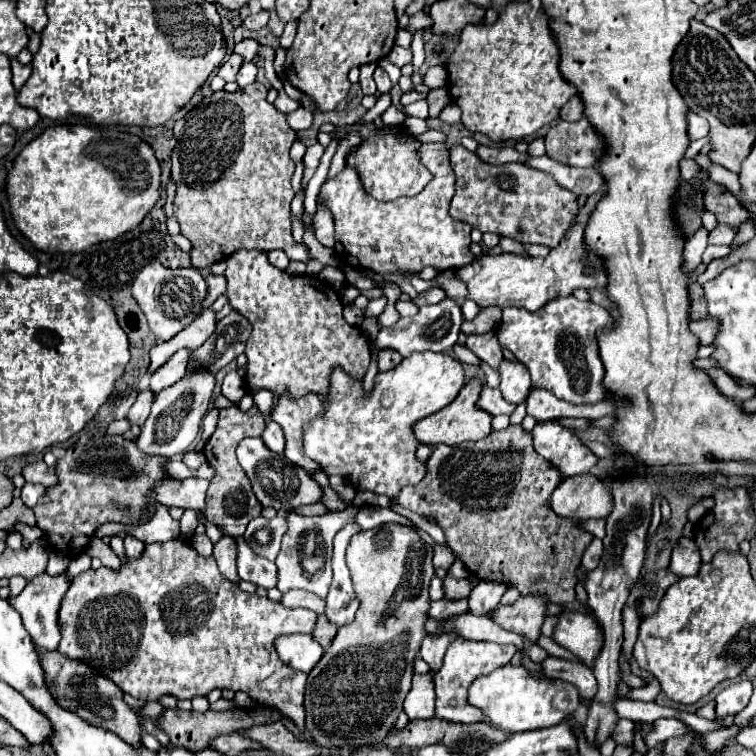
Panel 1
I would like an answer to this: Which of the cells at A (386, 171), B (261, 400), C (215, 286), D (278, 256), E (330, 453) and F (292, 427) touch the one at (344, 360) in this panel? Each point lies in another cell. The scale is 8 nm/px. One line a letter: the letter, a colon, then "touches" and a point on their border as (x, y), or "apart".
A: apart
B: touches (264, 388)
C: touches (226, 282)
D: touches (274, 264)
E: touches (340, 369)
F: touches (300, 397)

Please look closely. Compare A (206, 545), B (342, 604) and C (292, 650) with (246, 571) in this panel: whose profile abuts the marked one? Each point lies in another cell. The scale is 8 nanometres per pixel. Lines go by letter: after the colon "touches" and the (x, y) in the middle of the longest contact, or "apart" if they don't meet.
A: apart
B: apart
C: apart

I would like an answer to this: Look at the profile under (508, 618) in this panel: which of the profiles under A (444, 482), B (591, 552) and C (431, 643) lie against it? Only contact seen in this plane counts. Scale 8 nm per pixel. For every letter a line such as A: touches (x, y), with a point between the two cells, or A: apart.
A: touches (538, 595)
B: apart
C: apart

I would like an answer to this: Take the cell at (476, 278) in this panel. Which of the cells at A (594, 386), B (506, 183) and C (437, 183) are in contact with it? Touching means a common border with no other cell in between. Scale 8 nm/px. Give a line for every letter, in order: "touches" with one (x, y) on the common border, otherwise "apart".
A: touches (535, 310)
B: touches (568, 230)
C: touches (466, 264)

